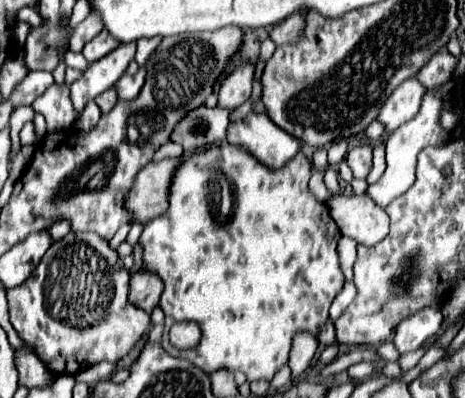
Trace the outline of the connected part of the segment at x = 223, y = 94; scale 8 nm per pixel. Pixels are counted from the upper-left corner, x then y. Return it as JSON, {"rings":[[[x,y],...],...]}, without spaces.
{"rings":[[[251,63],[241,65],[239,69],[235,69],[231,75],[225,77],[221,89],[219,89],[219,107],[223,109],[235,109],[241,103],[245,103],[251,95],[251,81],[253,81],[253,73],[255,67]]]}

